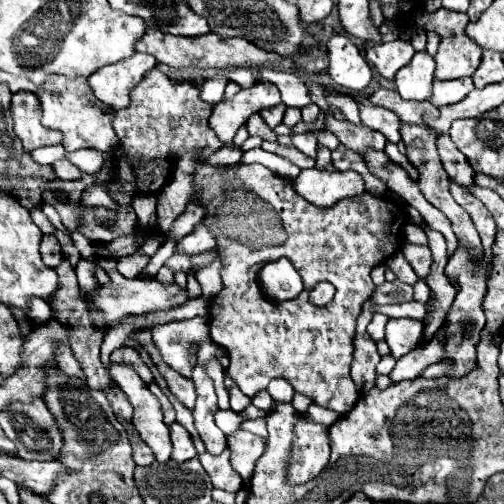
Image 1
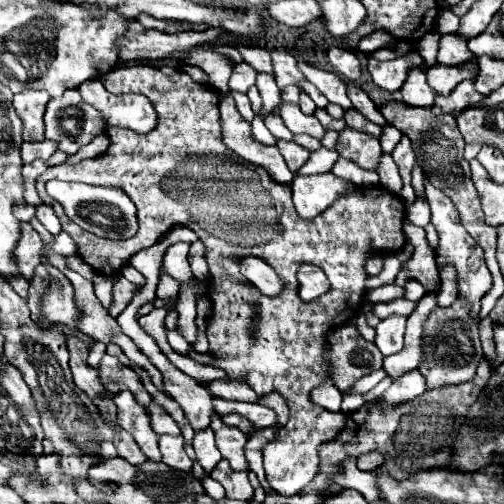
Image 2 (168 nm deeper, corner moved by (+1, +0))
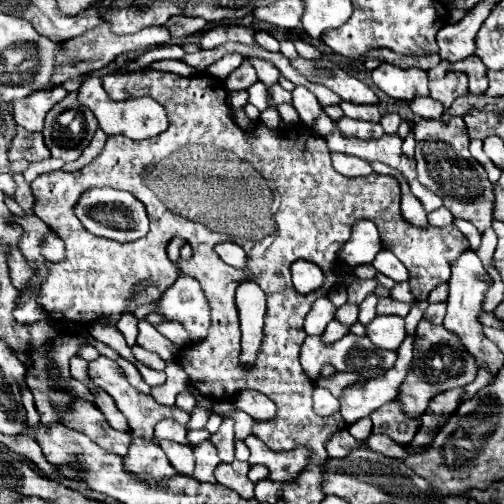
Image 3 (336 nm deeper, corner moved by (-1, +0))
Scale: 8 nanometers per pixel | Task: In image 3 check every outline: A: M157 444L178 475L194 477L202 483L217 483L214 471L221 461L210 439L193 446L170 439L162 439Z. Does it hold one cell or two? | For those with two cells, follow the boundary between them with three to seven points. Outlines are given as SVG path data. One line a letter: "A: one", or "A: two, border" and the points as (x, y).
A: two, border (192, 446), (192, 455), (194, 457), (193, 476)

